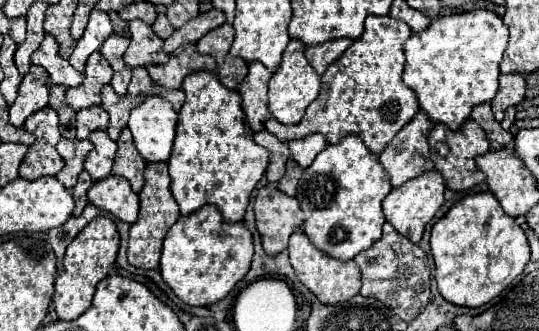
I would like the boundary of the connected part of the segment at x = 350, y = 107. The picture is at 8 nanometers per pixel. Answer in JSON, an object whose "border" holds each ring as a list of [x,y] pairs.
{"border":[[[368,17],[364,33],[344,51],[344,55],[328,65],[322,75],[320,95],[306,109],[304,119],[298,125],[280,125],[270,117],[264,127],[278,139],[290,141],[310,133],[322,133],[328,143],[340,143],[346,135],[358,135],[372,155],[380,155],[392,137],[418,113],[416,93],[404,85],[404,41],[412,35],[404,21],[386,17]]]}

